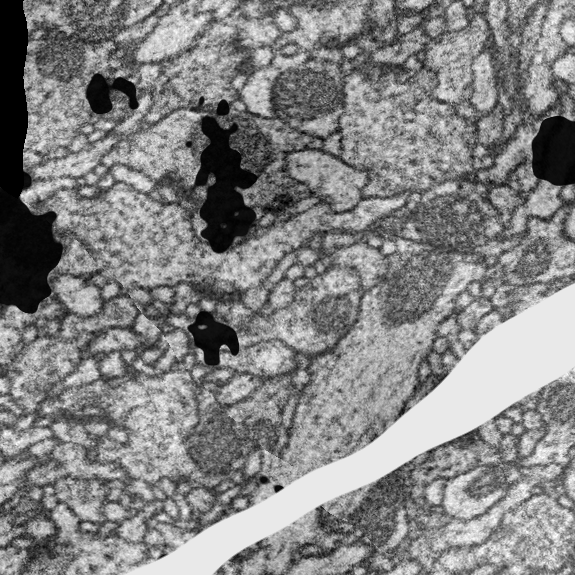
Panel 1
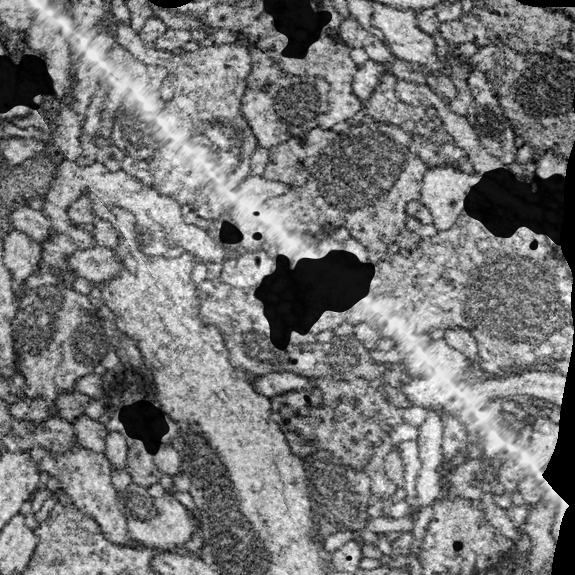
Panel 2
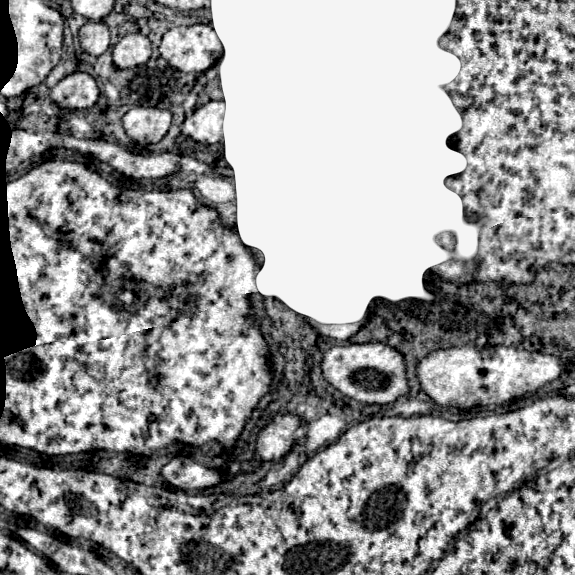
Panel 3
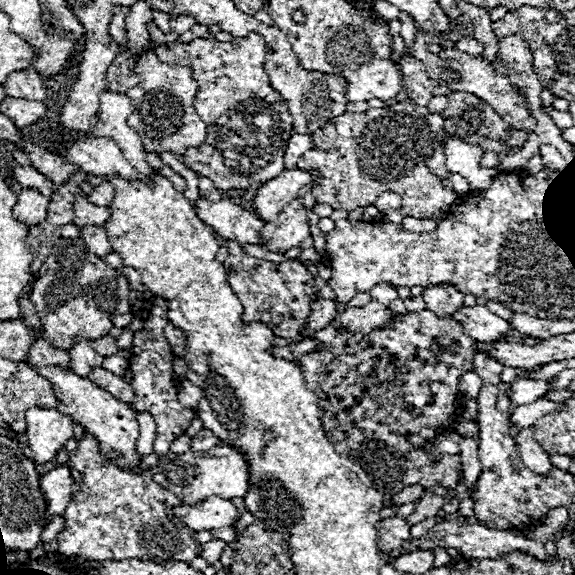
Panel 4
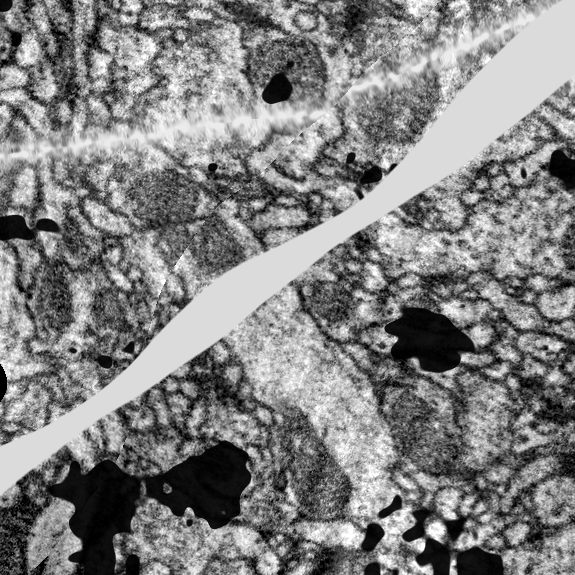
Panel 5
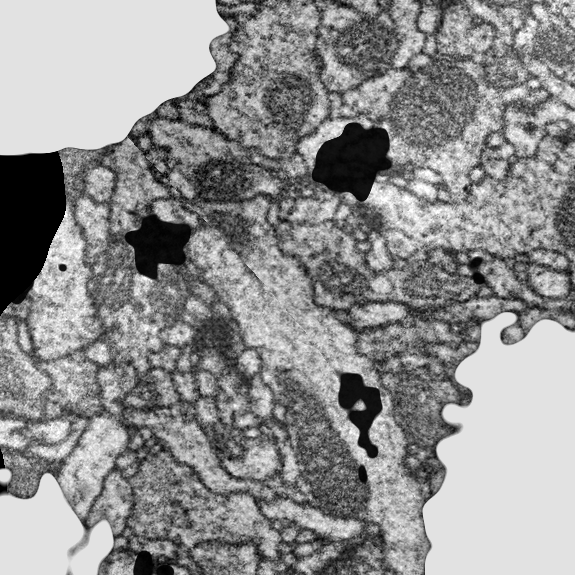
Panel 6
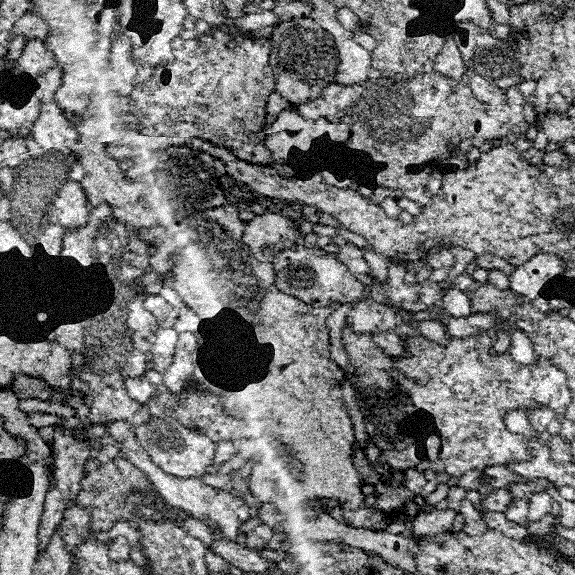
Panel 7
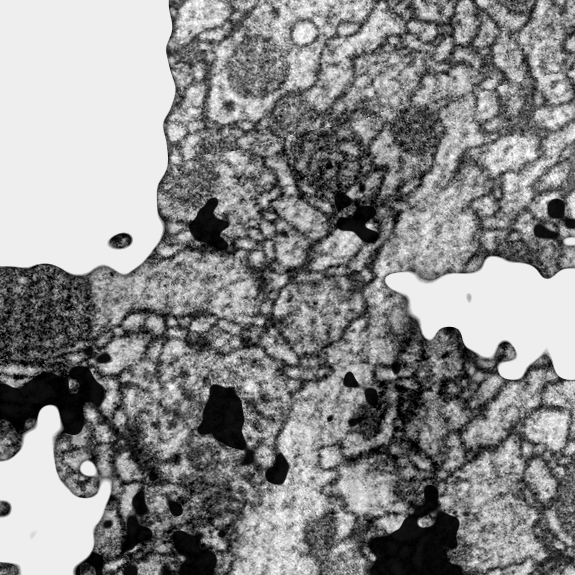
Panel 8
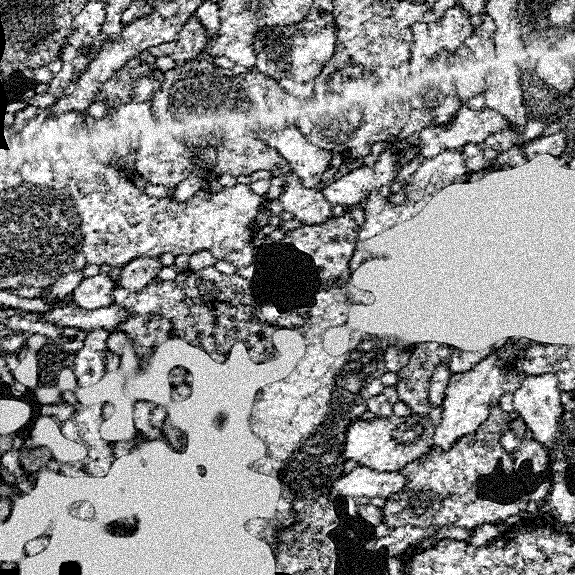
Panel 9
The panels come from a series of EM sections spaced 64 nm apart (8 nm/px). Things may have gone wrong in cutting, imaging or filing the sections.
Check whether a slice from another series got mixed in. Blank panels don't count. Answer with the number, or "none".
3

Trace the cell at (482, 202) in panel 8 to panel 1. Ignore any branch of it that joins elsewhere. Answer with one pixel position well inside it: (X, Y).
(503, 198)

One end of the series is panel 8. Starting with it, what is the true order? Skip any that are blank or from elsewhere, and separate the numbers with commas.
8, 4, 9, 2, 6, 5, 1, 7

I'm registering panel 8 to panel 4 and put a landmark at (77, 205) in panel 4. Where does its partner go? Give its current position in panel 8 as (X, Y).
(505, 213)

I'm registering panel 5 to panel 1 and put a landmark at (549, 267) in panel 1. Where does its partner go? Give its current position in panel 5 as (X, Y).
(66, 256)

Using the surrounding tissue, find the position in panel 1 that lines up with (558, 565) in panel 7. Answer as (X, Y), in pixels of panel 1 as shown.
(46, 568)

